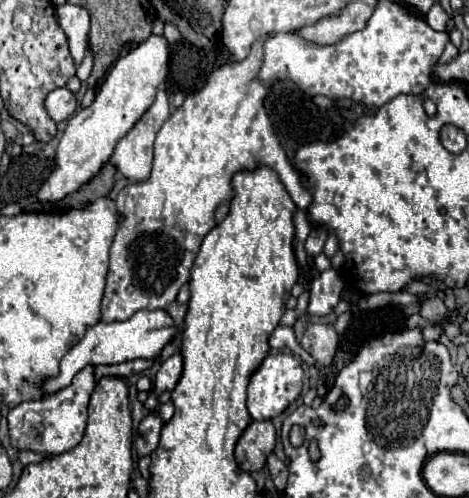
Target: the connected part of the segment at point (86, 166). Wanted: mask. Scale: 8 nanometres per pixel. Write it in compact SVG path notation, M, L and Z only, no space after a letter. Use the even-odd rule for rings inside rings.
M150 34L130 54L116 60L102 86L98 88L90 108L76 112L68 120L68 126L56 150L56 170L52 170L52 174L40 188L38 200L62 200L66 194L72 194L82 184L86 184L102 168L102 164L108 162L118 140L124 138L126 132L152 106L158 84L164 82L168 74L168 54L170 48L166 38Z

